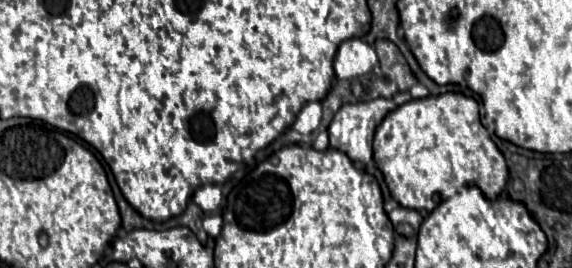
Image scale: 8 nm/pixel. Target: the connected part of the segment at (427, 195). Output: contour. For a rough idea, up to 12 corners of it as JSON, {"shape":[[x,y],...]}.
{"shape":[[409,100],[374,136],[393,200],[424,218],[505,158],[477,102]]}

